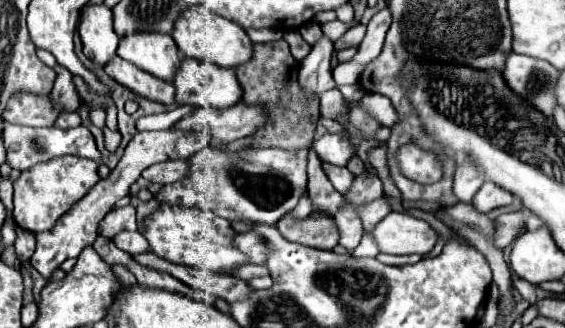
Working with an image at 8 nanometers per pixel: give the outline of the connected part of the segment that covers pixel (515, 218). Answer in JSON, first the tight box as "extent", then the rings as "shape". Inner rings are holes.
{"extent":[495,209,533,247],"shape":[[[523,209],[523,211],[517,211],[517,213],[505,213],[501,217],[495,219],[495,227],[497,227],[497,233],[495,233],[495,245],[497,247],[507,247],[515,237],[517,233],[523,231],[523,225],[525,221],[531,217],[533,213]]]}

